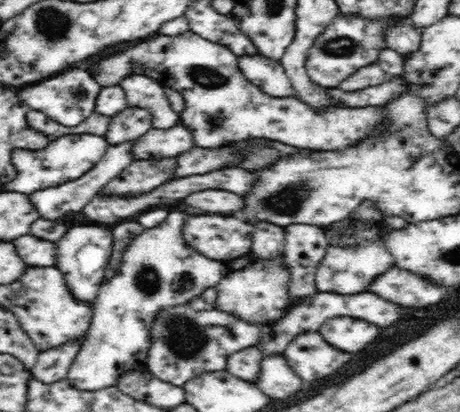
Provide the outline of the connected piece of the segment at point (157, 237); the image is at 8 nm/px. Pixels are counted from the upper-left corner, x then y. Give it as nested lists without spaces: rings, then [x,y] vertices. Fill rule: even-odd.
[[[170,213],[168,219],[152,229],[145,229],[129,241],[122,257],[122,263],[112,279],[105,280],[99,294],[93,301],[93,315],[80,351],[70,365],[67,379],[80,390],[96,391],[100,388],[116,386],[119,377],[130,369],[144,366],[150,344],[149,328],[157,312],[176,304],[188,304],[193,297],[201,295],[204,289],[215,285],[230,271],[228,265],[202,257],[192,247],[186,247],[182,225],[190,213]]]

